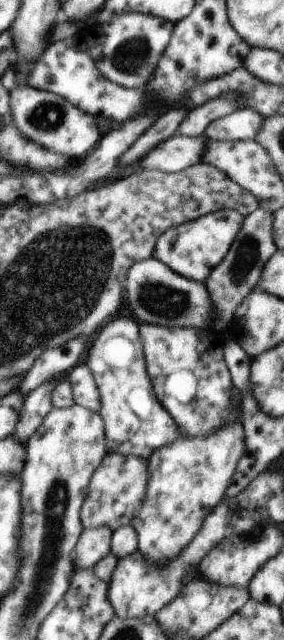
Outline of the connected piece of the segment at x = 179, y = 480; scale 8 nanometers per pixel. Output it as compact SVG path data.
M240 408L234 410L234 422L208 438L178 438L166 448L154 450L148 463L146 496L140 512L130 525L137 534L137 550L154 566L162 566L180 556L180 552L194 540L202 528L204 518L222 500L236 464L244 452L244 428L240 422Z

